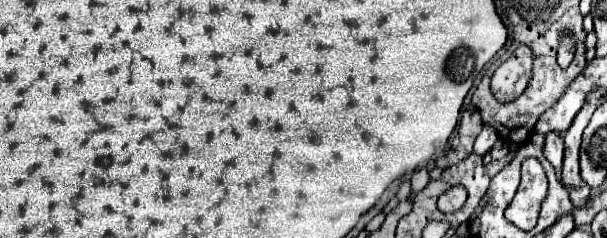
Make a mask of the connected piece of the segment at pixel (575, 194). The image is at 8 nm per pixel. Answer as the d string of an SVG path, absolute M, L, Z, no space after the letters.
M582 185L582 187L576 187L576 189L570 189L570 199L574 208L579 208L588 200L590 195L590 187L588 185Z

